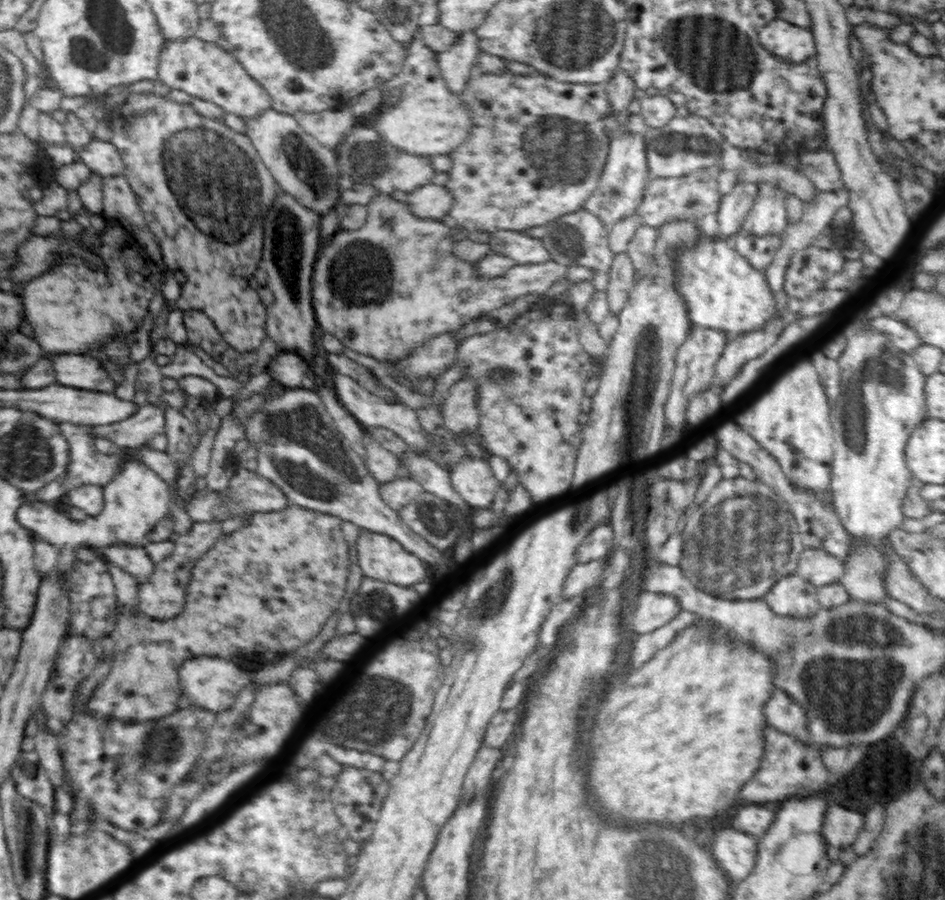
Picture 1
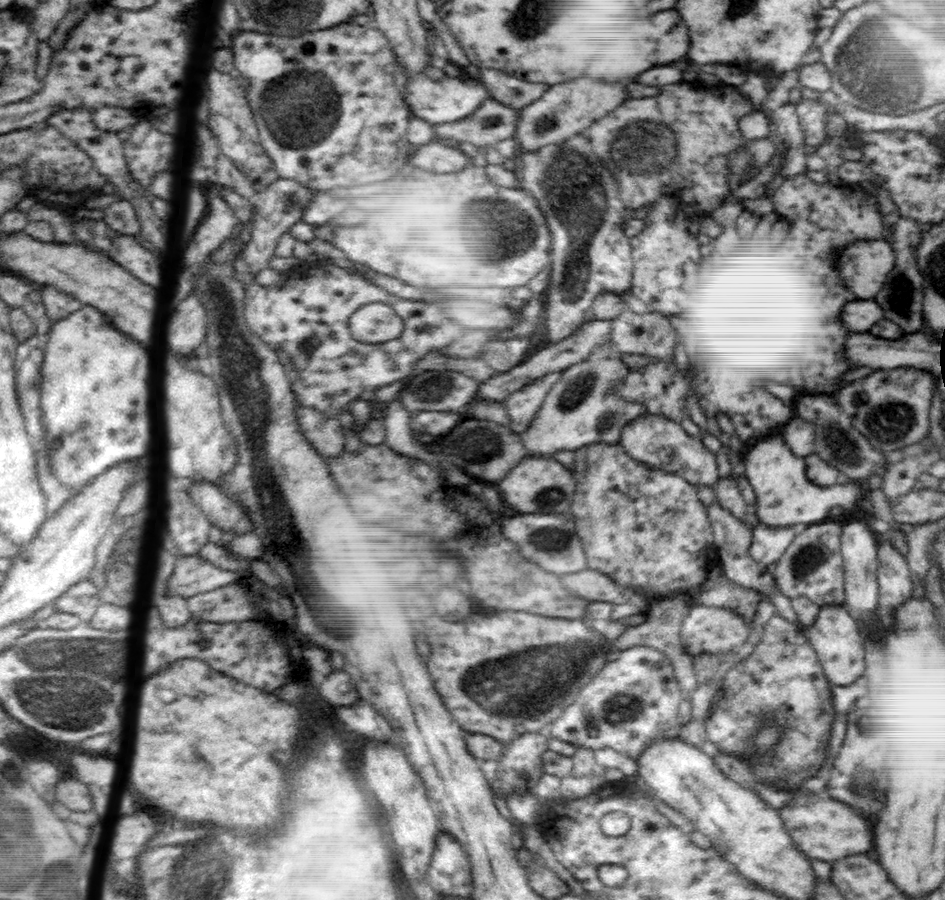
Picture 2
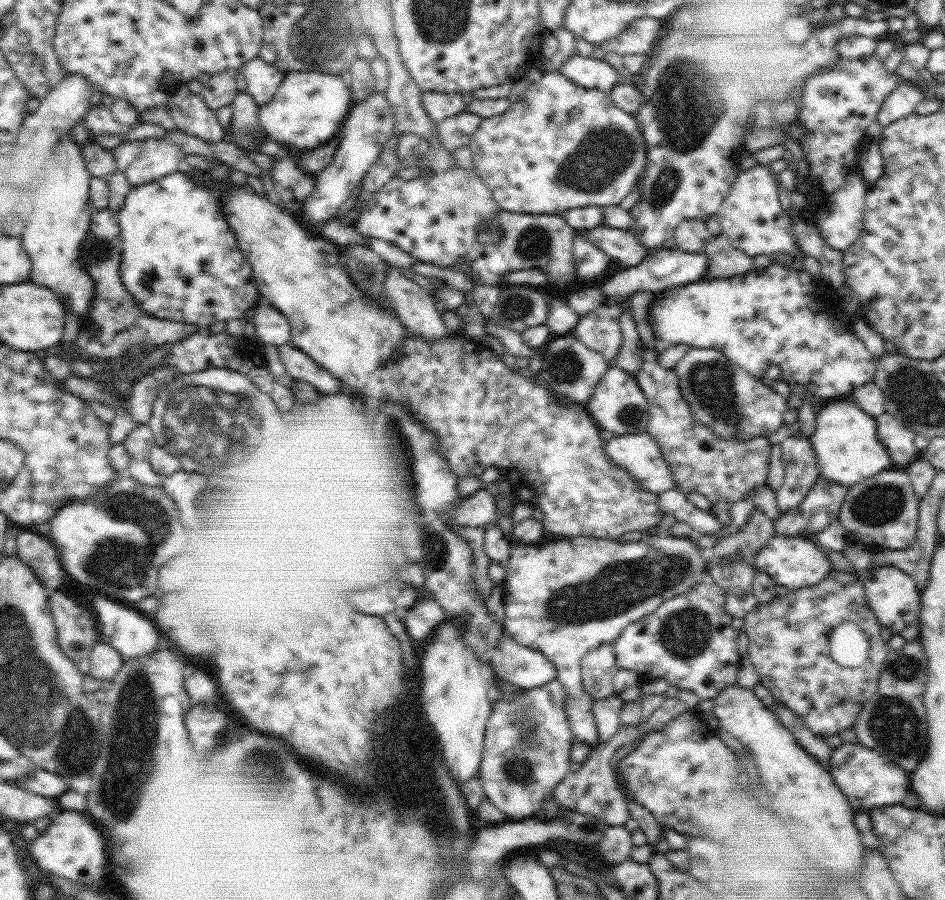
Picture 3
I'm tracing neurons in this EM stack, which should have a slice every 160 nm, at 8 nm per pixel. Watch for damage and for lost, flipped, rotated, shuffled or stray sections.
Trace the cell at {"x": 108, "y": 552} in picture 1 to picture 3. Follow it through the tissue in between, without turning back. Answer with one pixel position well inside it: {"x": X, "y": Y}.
{"x": 821, "y": 508}

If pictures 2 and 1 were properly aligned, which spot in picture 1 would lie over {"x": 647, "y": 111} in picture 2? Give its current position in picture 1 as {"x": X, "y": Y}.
{"x": 205, "y": 132}

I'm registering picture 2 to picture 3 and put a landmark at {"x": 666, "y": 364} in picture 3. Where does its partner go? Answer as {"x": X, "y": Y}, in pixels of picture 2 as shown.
{"x": 593, "y": 428}

